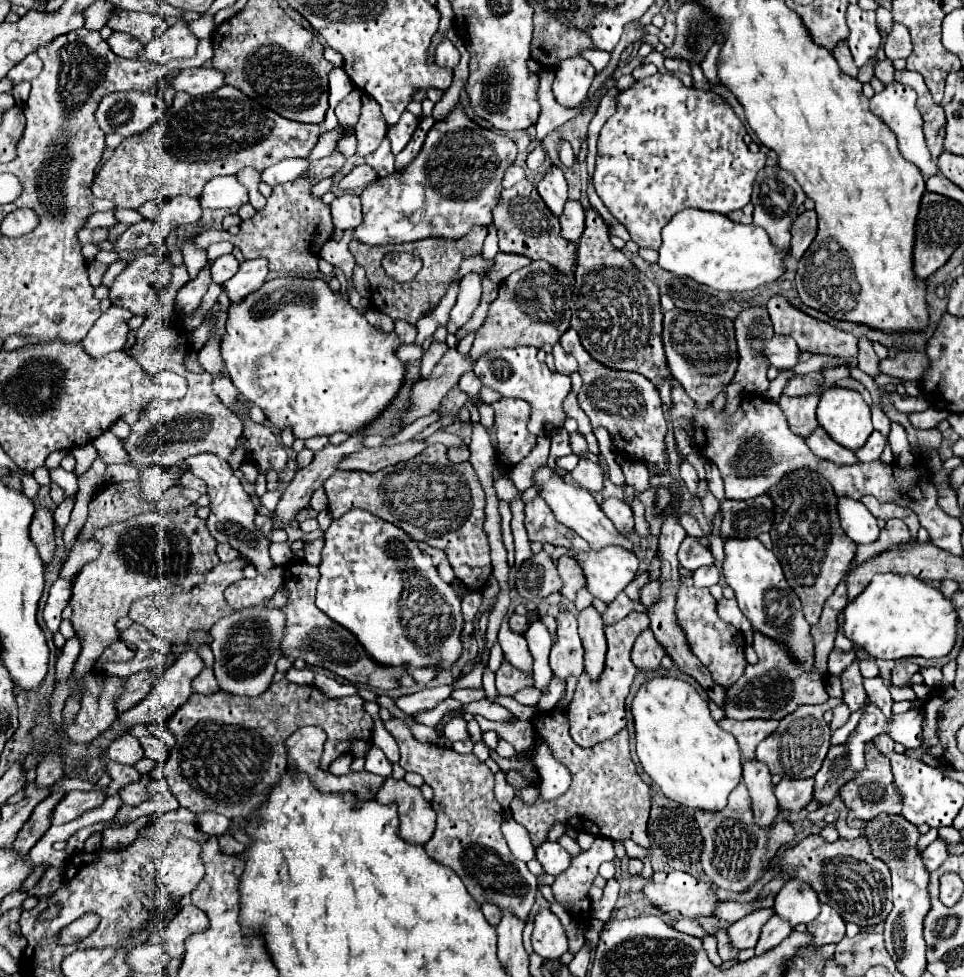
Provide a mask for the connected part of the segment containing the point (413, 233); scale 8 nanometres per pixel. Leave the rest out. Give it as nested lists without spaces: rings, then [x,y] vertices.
[[[463,107],[457,109],[445,119],[431,127],[425,145],[417,159],[403,171],[389,177],[373,181],[363,189],[363,223],[353,229],[351,239],[365,245],[387,245],[387,243],[405,243],[427,237],[463,237],[473,225],[489,225],[493,221],[491,211],[501,197],[501,179],[505,169],[515,161],[517,145],[501,133],[491,129],[481,129],[477,123],[467,119]]]

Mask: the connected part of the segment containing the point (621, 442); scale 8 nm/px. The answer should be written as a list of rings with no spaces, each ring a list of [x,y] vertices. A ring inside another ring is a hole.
[[[569,329],[559,343],[567,353],[577,359],[579,373],[583,377],[579,405],[589,417],[593,431],[605,427],[611,435],[615,453],[627,461],[645,463],[649,475],[667,473],[667,421],[663,415],[663,403],[657,393],[657,387],[647,377],[641,377],[637,373],[617,373],[615,369],[605,369],[603,365],[597,365],[597,361],[593,361],[593,357],[589,357],[589,353],[585,353],[581,343],[577,341],[577,333],[573,333],[573,329]]]

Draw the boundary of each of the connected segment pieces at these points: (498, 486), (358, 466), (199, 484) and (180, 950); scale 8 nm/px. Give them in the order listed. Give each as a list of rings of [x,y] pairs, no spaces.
[[[501,477],[501,479],[495,479],[495,491],[497,491],[497,497],[503,499],[503,501],[513,501],[513,499],[519,499],[521,493],[515,489],[513,481],[509,477]]]
[[[407,441],[403,445],[395,445],[395,447],[375,447],[375,449],[359,449],[351,455],[345,455],[337,469],[341,471],[367,471],[367,473],[375,473],[383,467],[389,465],[397,465],[401,461],[409,461],[411,457],[419,455],[425,449],[425,441]]]
[[[185,473],[185,477],[181,479],[181,485],[187,487],[187,489],[197,489],[199,493],[205,493],[205,491],[207,491],[205,481],[201,481],[199,477],[195,477],[193,473]]]
[[[185,903],[169,921],[169,925],[157,931],[149,941],[161,945],[165,951],[169,951],[171,957],[181,957],[185,953],[185,939],[191,933],[205,931],[207,927],[209,927],[209,919],[205,911],[201,911],[193,903]]]

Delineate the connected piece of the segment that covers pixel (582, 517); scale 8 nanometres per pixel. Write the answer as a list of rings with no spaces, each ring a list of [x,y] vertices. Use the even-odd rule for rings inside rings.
[[[543,467],[543,469],[537,471],[535,483],[541,485],[541,493],[539,495],[545,497],[547,505],[553,509],[557,521],[561,521],[563,525],[567,525],[569,529],[573,529],[577,535],[581,535],[591,545],[593,551],[599,551],[599,549],[609,547],[609,545],[619,545],[619,547],[623,547],[627,551],[633,551],[633,543],[613,527],[613,523],[605,517],[605,513],[599,509],[595,497],[589,491],[585,491],[585,489],[581,489],[577,485],[565,483],[549,467]]]

